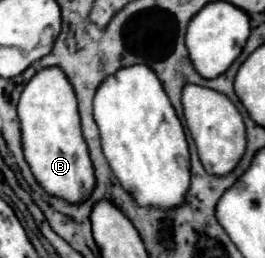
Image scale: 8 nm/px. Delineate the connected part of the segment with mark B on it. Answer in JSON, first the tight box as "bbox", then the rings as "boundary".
{"bbox":[18,66,96,204],"boundary":[[[58,66],[36,72],[24,86],[18,102],[18,120],[26,162],[30,164],[32,174],[44,186],[44,190],[74,204],[88,198],[96,182],[94,168],[80,130],[76,94],[68,82],[68,76]]]}

